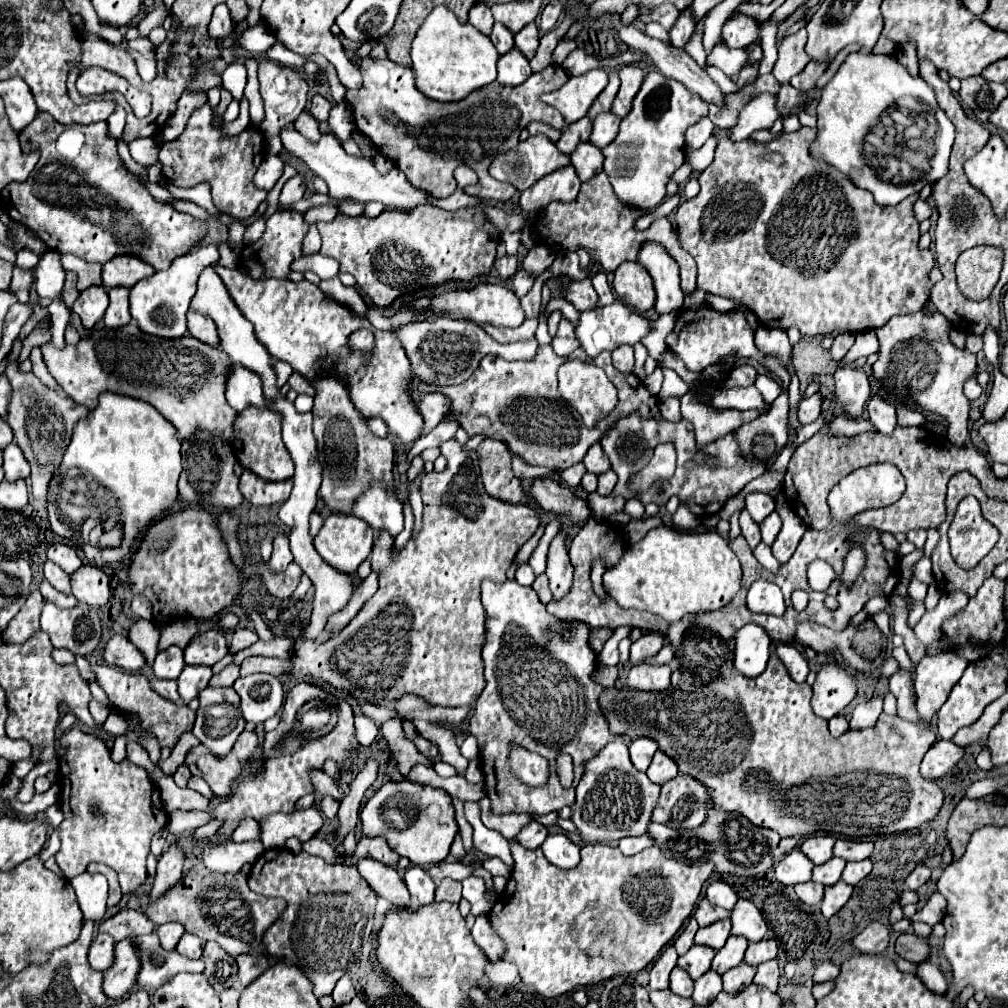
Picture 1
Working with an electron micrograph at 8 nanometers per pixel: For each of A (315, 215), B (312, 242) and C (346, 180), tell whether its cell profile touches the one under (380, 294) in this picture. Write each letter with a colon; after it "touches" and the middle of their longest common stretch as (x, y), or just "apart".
A: touches (328, 221)
B: touches (320, 237)
C: touches (409, 208)

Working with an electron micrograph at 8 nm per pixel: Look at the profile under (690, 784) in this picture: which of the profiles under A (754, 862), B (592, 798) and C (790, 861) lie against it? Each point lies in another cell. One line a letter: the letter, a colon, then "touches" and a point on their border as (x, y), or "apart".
A: touches (686, 828)
B: touches (656, 804)
C: apart

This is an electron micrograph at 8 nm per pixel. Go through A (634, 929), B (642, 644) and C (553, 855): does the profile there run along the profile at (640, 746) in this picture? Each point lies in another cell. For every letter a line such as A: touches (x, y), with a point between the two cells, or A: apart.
A: apart
B: apart
C: apart

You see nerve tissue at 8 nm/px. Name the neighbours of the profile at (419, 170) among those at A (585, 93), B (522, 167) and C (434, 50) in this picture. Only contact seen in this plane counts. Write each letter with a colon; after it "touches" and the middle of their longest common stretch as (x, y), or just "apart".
A: touches (552, 105)
B: touches (500, 180)
C: touches (444, 101)

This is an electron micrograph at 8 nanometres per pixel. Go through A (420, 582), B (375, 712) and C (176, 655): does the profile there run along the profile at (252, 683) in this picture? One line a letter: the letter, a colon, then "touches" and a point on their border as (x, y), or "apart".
A: touches (261, 672)
B: apart
C: apart

